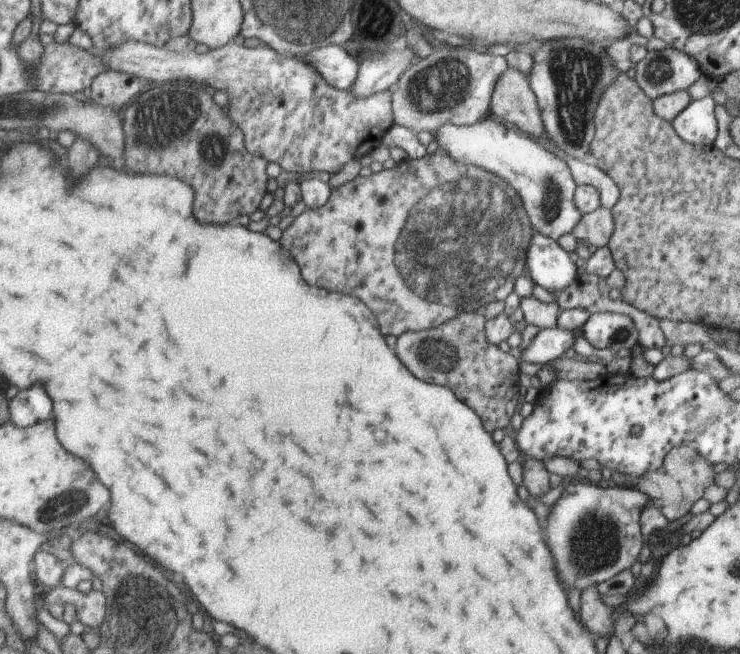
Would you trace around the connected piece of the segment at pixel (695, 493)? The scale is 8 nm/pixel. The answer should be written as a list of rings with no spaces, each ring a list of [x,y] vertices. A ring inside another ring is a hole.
[[[685,445],[673,447],[663,457],[661,468],[675,479],[682,494],[677,504],[665,504],[660,508],[668,522],[673,522],[679,520],[697,498],[702,498],[703,490],[713,484],[713,470],[700,453]]]

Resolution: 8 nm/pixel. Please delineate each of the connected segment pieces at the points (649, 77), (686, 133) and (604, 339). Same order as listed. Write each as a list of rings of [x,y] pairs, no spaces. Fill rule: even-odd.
[[[671,47],[647,51],[634,69],[635,81],[649,100],[687,90],[700,75],[697,64],[687,54]]]
[[[711,93],[691,102],[673,120],[672,127],[677,136],[686,143],[712,146],[717,134],[717,124],[713,118]]]
[[[595,312],[580,328],[583,338],[593,348],[609,348],[615,354],[621,348],[631,350],[637,344],[637,330],[629,316],[619,313]]]

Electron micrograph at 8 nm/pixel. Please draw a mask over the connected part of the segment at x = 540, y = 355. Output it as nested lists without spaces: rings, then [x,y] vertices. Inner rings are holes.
[[[557,328],[539,329],[534,338],[521,349],[521,360],[527,364],[543,364],[563,355],[573,346],[573,332]]]

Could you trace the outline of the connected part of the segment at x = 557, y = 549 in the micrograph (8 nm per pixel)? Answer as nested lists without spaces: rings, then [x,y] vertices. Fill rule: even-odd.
[[[564,479],[561,496],[557,496],[555,504],[545,522],[545,540],[549,540],[549,548],[553,548],[553,558],[557,560],[557,572],[561,582],[567,586],[585,588],[596,587],[599,582],[609,580],[613,576],[613,522],[615,522],[615,572],[627,570],[639,550],[641,550],[641,530],[639,530],[639,512],[647,500],[647,494],[640,489],[609,486],[595,486],[586,479]]]

